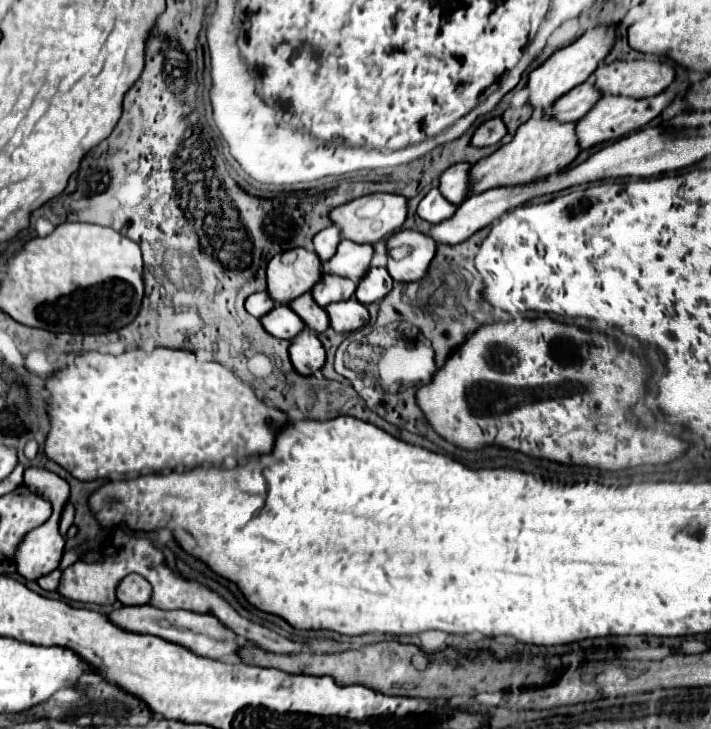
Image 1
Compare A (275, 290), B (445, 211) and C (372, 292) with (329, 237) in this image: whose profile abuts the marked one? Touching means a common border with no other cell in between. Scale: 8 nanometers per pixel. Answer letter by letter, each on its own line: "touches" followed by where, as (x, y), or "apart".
A: touches (318, 256)
B: apart
C: apart

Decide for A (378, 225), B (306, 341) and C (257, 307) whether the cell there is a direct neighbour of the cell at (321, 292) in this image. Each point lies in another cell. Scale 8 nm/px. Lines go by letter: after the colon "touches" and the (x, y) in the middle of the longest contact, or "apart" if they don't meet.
A: apart
B: apart
C: apart

